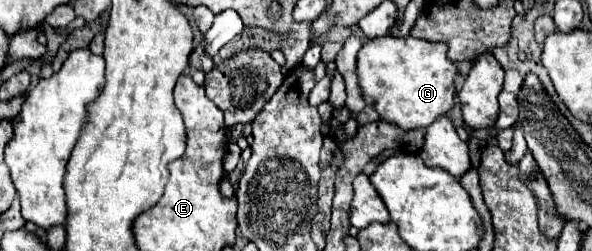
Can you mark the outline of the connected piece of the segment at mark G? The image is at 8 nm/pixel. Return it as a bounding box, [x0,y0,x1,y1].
[357,36,459,130]

